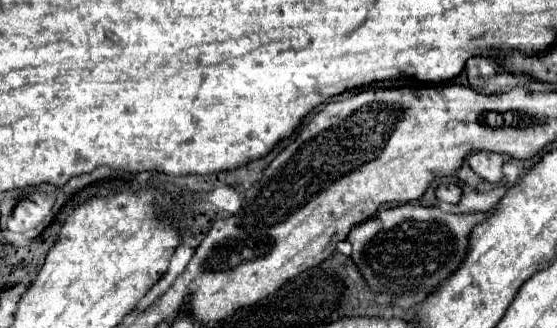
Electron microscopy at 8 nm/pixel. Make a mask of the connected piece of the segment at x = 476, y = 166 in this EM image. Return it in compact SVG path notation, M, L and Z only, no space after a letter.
M475 152L467 158L467 164L487 182L501 182L503 180L503 156L493 152Z

